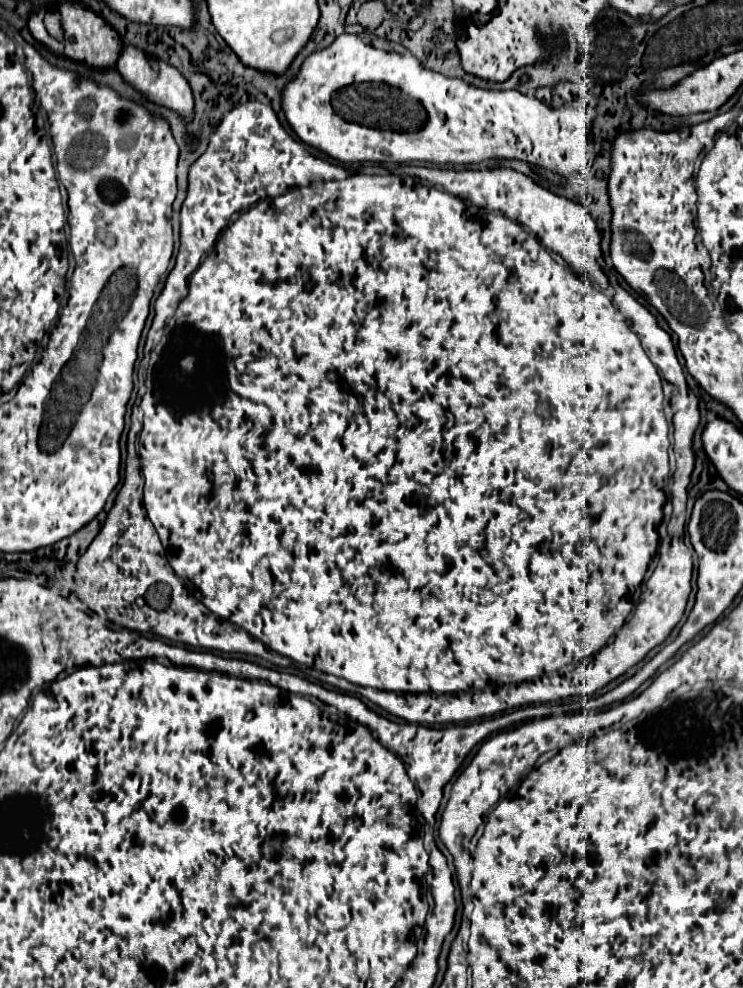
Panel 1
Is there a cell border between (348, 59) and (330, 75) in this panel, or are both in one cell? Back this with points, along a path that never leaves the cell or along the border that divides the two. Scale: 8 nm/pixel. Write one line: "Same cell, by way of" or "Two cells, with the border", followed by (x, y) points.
Same cell, by way of (342, 67)

